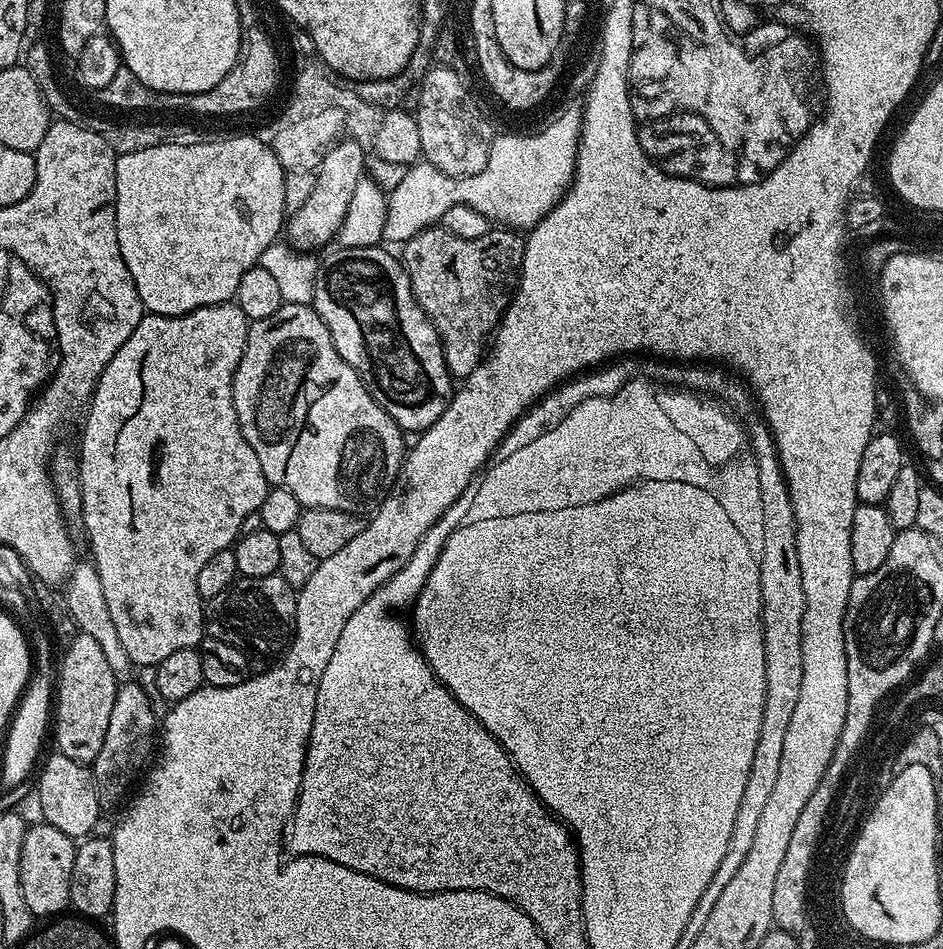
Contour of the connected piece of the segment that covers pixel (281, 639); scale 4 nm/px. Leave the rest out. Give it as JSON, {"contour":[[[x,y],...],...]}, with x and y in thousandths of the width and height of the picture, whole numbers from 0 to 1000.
{"contour":[[[295,605],[251,610],[245,620],[218,633],[216,656],[221,670],[252,681],[268,701],[287,701],[310,678],[314,665],[314,624]]]}

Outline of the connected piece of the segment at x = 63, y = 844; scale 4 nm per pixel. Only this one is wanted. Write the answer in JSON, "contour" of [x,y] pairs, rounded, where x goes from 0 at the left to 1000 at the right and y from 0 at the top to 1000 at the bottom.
{"contour":[[[46,866],[35,867],[30,874],[28,883],[23,887],[23,943],[28,945],[28,955],[32,955],[35,966],[51,965],[47,967],[59,967],[69,956],[73,956],[75,946],[75,919],[78,917],[78,906],[82,890],[77,882],[66,879],[57,870]]]}

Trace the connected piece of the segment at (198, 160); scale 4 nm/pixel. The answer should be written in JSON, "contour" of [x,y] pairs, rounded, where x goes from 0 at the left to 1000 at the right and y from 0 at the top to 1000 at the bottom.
{"contour":[[[250,141],[247,148],[242,146],[242,151],[233,152],[217,152],[215,155],[204,156],[191,156],[191,162],[187,160],[187,164],[191,164],[191,171],[187,173],[187,177],[182,179],[182,175],[178,175],[178,169],[176,169],[176,175],[172,175],[172,164],[178,166],[178,162],[185,158],[185,156],[164,156],[156,160],[145,160],[144,164],[136,161],[126,162],[123,168],[123,241],[125,242],[125,259],[129,263],[129,272],[134,276],[134,285],[138,285],[138,293],[142,293],[142,301],[146,306],[146,314],[153,319],[154,326],[162,333],[197,333],[199,330],[210,327],[211,325],[217,325],[224,320],[241,320],[247,315],[252,306],[252,299],[257,294],[257,291],[261,289],[267,281],[275,279],[278,268],[283,263],[287,257],[294,256],[295,250],[293,249],[303,236],[303,223],[301,228],[301,218],[305,215],[305,198],[301,195],[301,189],[303,189],[303,182],[300,175],[295,171],[295,166],[291,162],[291,158],[283,151],[280,152],[271,143],[265,143],[269,141]]]}

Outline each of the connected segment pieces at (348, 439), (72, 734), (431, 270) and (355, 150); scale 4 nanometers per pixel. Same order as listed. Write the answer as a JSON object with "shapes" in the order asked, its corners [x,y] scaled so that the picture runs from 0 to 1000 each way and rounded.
{"shapes":[[[[300,319],[286,334],[264,340],[263,359],[259,366],[255,385],[251,386],[248,394],[246,414],[255,452],[261,466],[269,470],[269,478],[274,478],[274,487],[278,487],[278,499],[282,499],[285,511],[308,516],[308,521],[316,525],[319,536],[345,535],[382,542],[385,541],[385,535],[393,536],[421,509],[431,479],[429,456],[420,448],[418,440],[414,440],[414,436],[409,436],[405,427],[394,418],[394,410],[386,406],[382,395],[365,380],[363,373],[358,373],[354,365],[354,356],[350,356],[350,348],[346,348],[346,339],[341,339],[334,325],[326,320]]],[[[85,666],[67,687],[68,697],[58,718],[58,787],[70,795],[70,799],[78,799],[78,803],[93,807],[100,799],[104,799],[104,790],[108,790],[108,778],[112,778],[112,765],[117,765],[117,748],[121,748],[125,718],[104,677],[100,677],[95,668]]],[[[459,238],[448,241],[426,258],[426,277],[435,293],[435,301],[443,322],[456,335],[464,356],[469,360],[469,373],[473,377],[475,392],[480,401],[490,403],[513,378],[515,368],[530,344],[549,298],[551,281],[556,275],[557,250],[543,242],[520,242],[511,251],[486,251],[477,242]]],[[[362,145],[341,166],[338,177],[333,182],[335,191],[331,194],[331,199],[327,202],[327,208],[318,215],[318,220],[314,224],[309,224],[305,236],[308,242],[304,252],[309,254],[315,262],[335,263],[343,257],[348,257],[351,253],[357,252],[363,234],[367,230],[367,221],[371,217],[371,209],[375,200],[380,200],[383,190],[388,185],[388,163],[386,156],[378,148]]]]}

